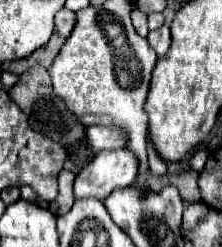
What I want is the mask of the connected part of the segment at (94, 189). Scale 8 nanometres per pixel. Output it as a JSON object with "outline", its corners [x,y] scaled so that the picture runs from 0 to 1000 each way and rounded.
{"outline":[[[468,607],[342,713],[342,802],[468,802],[523,761],[595,753],[622,713],[622,640],[577,607]]]}

